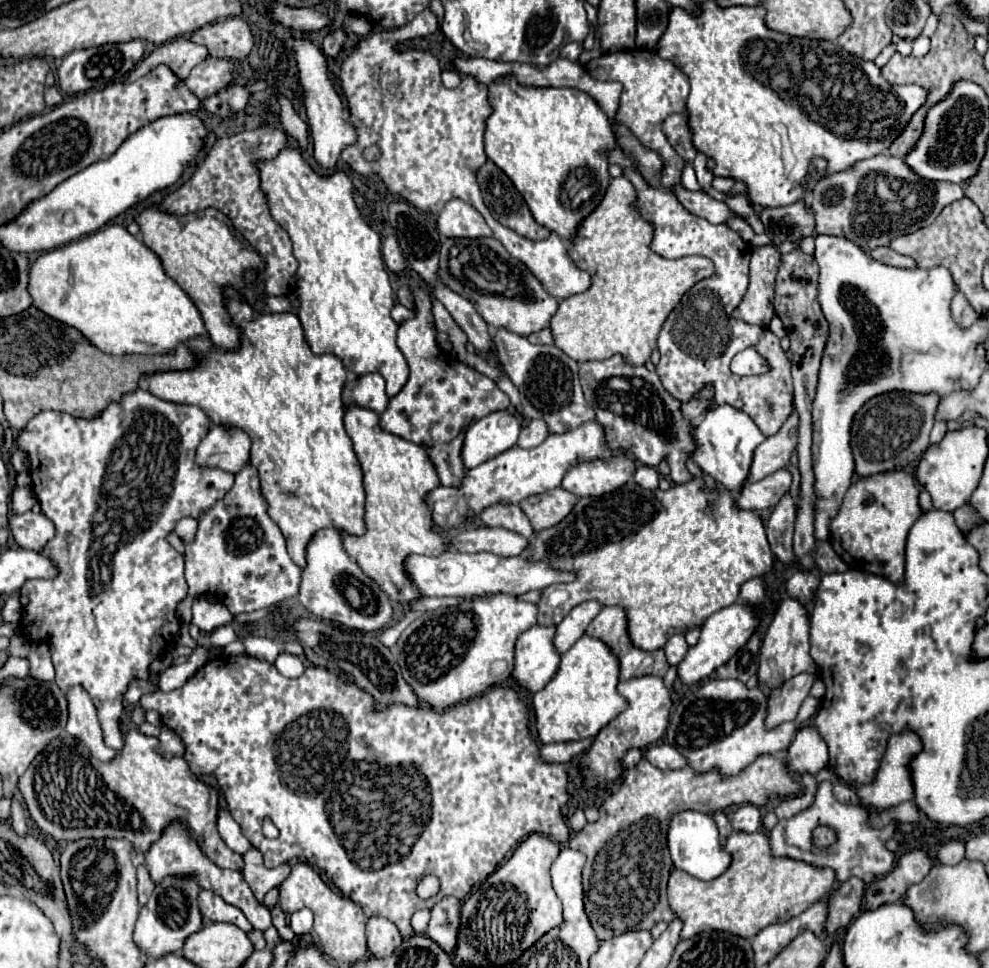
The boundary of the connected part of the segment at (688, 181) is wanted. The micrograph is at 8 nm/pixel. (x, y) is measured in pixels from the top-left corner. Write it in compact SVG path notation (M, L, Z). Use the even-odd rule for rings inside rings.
M685 163L683 167L683 173L681 173L681 183L689 189L689 191L701 191L699 183L697 183L697 177L695 177L695 169L693 169L693 163Z

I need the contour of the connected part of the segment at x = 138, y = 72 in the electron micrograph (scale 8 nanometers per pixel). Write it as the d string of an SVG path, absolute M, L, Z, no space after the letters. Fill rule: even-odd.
M173 39L163 43L161 47L157 47L151 55L147 55L129 75L123 83L131 83L139 77L143 77L145 73L149 73L151 69L155 69L157 65L169 65L169 69L173 69L173 73L181 79L185 79L191 69L201 63L207 57L207 49L203 45L193 45L189 39Z

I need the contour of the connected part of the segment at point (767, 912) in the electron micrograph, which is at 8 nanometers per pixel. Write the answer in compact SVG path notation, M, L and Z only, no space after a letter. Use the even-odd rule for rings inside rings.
M765 831L733 833L725 849L733 855L729 869L713 881L691 879L685 871L673 871L669 877L669 905L683 921L681 937L689 939L701 931L729 931L733 935L751 939L765 925L773 921L787 921L805 907L827 897L835 883L835 871L829 867L815 867L805 861L789 857L773 857L769 837Z

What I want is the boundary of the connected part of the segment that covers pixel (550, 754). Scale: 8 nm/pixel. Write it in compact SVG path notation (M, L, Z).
M595 737L579 739L579 741L567 741L567 743L549 743L549 745L541 745L541 757L543 757L543 761L565 763L565 761L571 761L573 757L581 755L587 747L591 747L593 741L595 741Z

